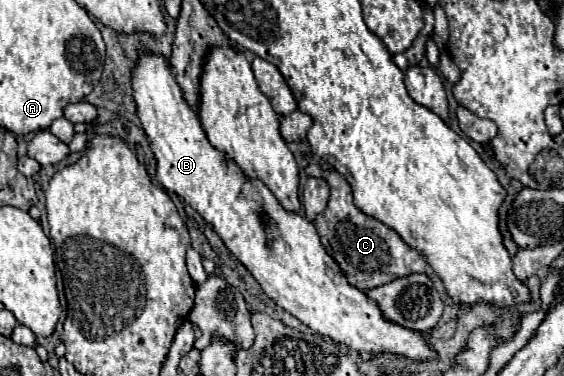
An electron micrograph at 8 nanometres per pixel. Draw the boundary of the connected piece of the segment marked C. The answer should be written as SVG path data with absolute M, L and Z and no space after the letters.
M318 164L308 166L306 174L322 176L330 184L328 206L322 214L316 216L314 224L324 248L328 250L328 254L332 254L332 258L336 258L336 262L340 262L340 268L344 270L344 274L348 274L348 280L356 288L368 290L392 282L400 276L428 270L428 264L424 262L424 256L420 252L412 250L392 228L384 226L382 222L366 216L362 210L356 208L352 188L344 176L340 176L336 170L320 168Z

